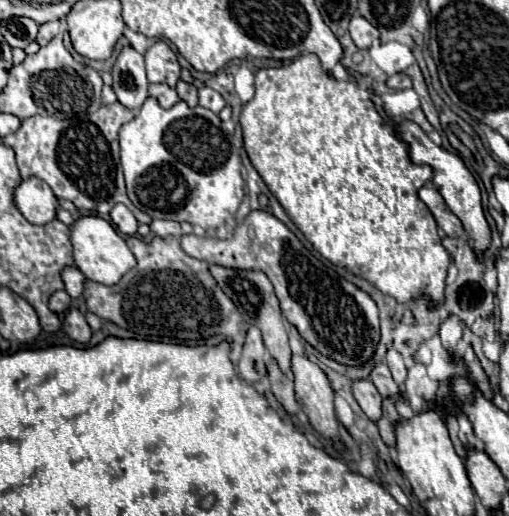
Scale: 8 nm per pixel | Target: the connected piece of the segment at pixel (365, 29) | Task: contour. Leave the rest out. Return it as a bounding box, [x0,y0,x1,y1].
[349,16,379,50]

